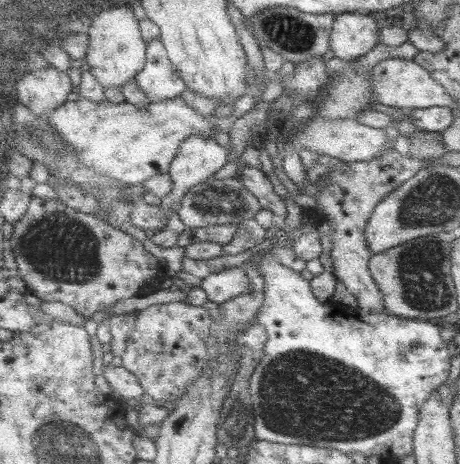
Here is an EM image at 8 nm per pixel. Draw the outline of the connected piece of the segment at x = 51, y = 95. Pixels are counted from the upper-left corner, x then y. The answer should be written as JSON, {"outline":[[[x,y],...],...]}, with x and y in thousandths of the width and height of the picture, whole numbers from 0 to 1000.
{"outline":[[[72,142],[35,177],[39,216],[83,250],[146,222],[150,200],[165,196],[150,162],[115,142],[83,151]]]}

